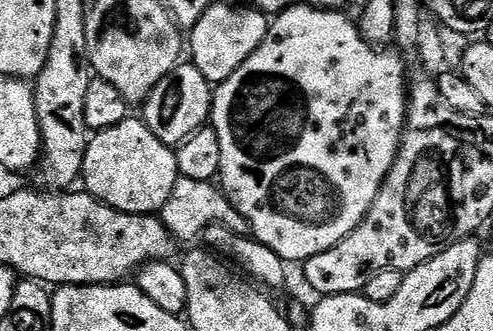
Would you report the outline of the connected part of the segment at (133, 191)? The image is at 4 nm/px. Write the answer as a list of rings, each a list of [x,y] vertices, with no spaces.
[[[128,118],[109,126],[109,130],[94,133],[88,139],[83,170],[82,187],[100,204],[107,204],[130,216],[149,216],[162,213],[173,186],[179,181],[176,149],[161,142],[142,119]]]

